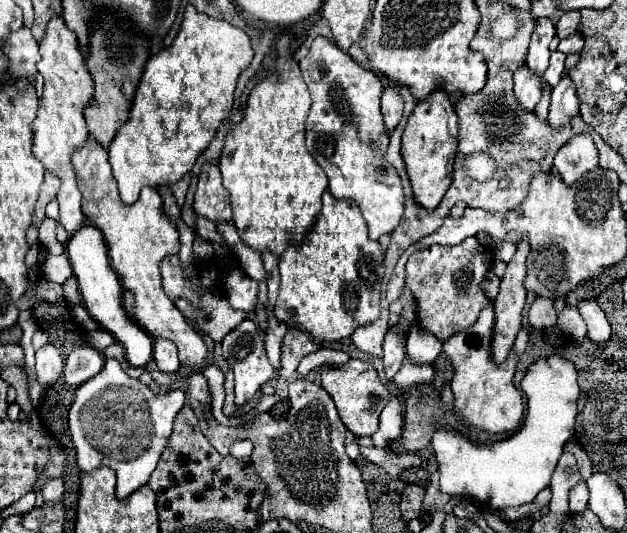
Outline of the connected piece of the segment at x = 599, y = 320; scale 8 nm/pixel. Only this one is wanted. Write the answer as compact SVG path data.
M594 299L582 301L578 305L578 311L580 311L580 315L584 317L584 321L588 325L588 337L592 341L602 343L602 341L610 339L610 323L608 323L604 311L598 307L598 303Z

